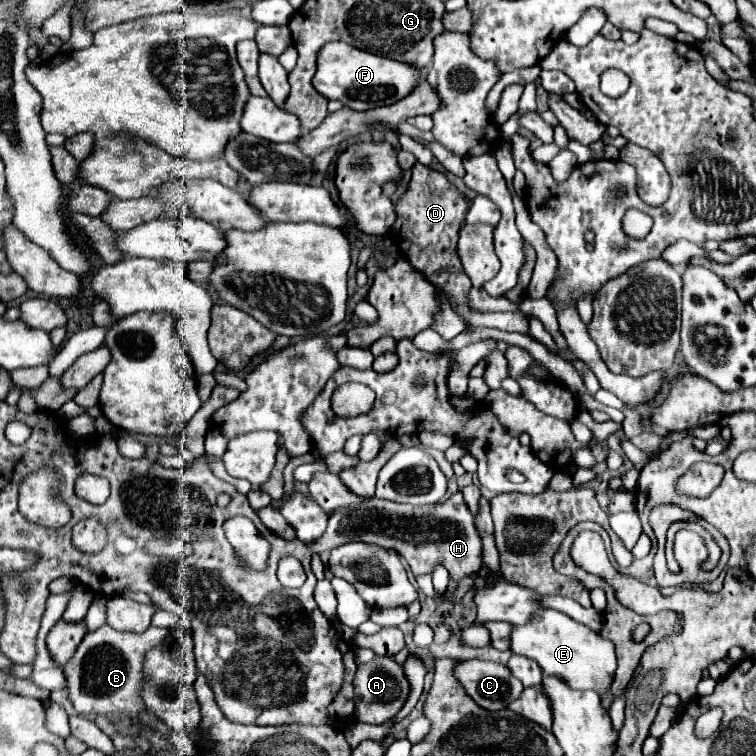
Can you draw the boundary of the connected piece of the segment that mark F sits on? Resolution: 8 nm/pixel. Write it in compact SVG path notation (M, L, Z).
M331 41L321 47L317 55L317 73L313 87L325 95L327 101L341 101L345 107L355 111L369 111L383 105L393 105L403 99L421 79L421 73L405 63L385 59L341 41Z

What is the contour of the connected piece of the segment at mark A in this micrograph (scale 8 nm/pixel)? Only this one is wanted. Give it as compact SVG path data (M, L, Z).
M375 657L369 663L361 663L357 667L353 687L355 687L355 719L371 725L383 725L385 721L393 719L393 715L397 715L409 693L409 683L403 675L403 669L395 663L393 657Z

